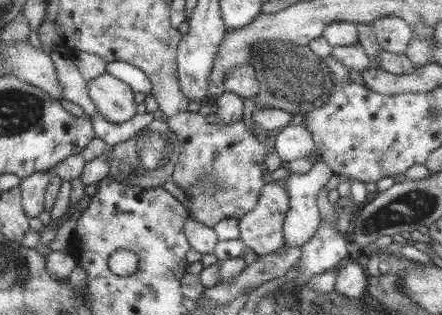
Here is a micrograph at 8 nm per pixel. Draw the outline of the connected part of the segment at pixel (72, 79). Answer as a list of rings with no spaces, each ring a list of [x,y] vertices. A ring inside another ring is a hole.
[[[49,52],[48,56],[54,63],[62,99],[81,107],[85,115],[97,114],[93,102],[87,95],[86,81],[82,78],[77,66],[72,62],[72,58],[60,52]]]

